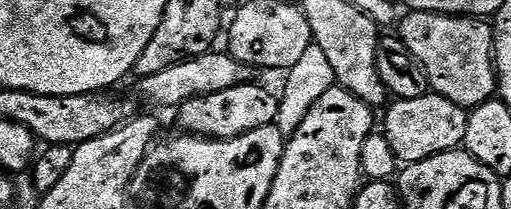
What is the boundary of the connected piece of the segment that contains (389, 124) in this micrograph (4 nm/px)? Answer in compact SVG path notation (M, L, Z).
M429 92L420 98L401 98L387 110L382 133L390 140L390 148L394 148L394 156L401 163L421 162L447 150L460 150L464 145L469 111L440 94Z

